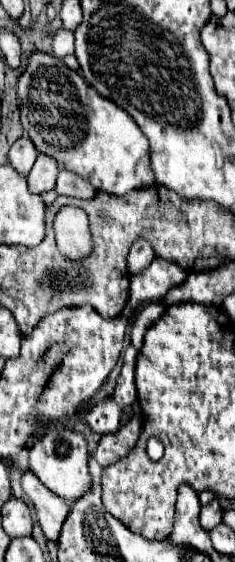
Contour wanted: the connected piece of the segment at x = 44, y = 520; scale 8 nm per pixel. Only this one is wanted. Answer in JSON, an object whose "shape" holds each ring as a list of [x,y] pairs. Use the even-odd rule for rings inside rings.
{"shape":[[[23,472],[21,474],[21,486],[25,490],[25,494],[29,496],[29,500],[35,506],[37,512],[37,520],[39,526],[43,530],[43,534],[49,540],[57,540],[59,532],[61,532],[61,524],[65,522],[65,516],[69,514],[69,504],[67,500],[59,498],[57,494],[53,494],[51,490],[47,490],[33,472]]]}

